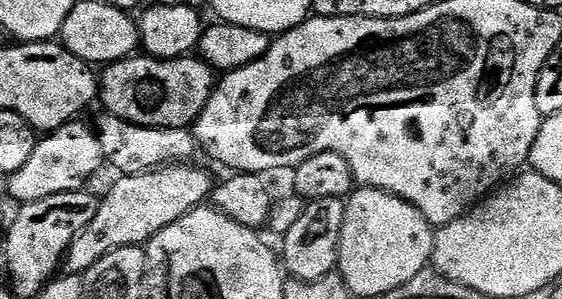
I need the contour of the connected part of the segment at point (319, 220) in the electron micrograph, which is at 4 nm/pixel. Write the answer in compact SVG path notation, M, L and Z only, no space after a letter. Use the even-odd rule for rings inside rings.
M341 198L307 201L300 212L300 220L288 228L281 239L280 262L285 273L295 282L318 282L335 273L338 265L340 232L344 228L346 202Z

